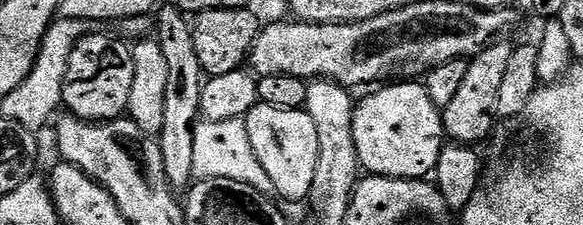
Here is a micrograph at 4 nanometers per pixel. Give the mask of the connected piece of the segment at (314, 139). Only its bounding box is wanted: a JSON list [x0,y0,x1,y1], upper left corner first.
[246,104,318,201]

